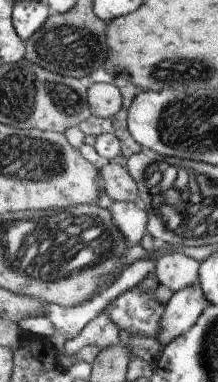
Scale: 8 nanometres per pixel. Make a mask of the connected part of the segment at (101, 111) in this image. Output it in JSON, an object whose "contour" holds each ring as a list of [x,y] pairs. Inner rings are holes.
{"contour":[[[94,83],[89,87],[89,105],[94,115],[112,119],[122,110],[123,94],[114,83]]]}

